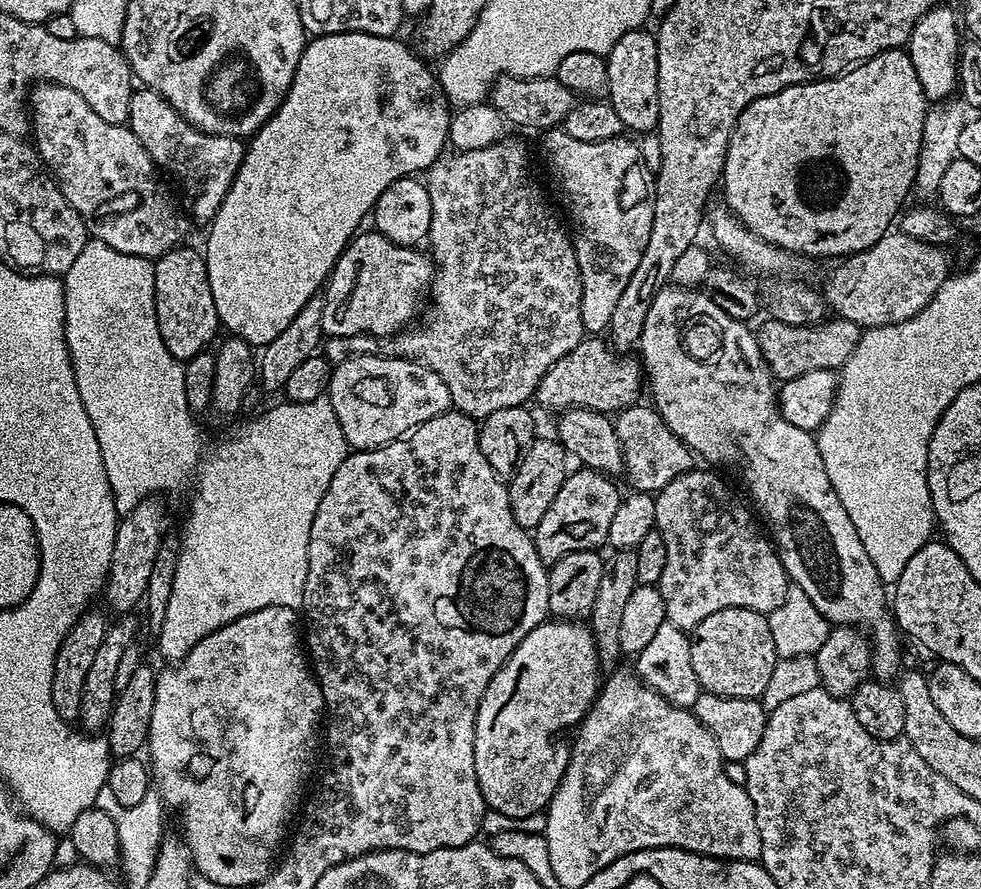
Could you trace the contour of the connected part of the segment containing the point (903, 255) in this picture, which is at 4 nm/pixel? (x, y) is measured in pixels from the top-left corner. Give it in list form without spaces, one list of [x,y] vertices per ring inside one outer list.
[[[899,230],[885,234],[866,251],[851,253],[837,263],[840,265],[829,274],[828,285],[822,288],[824,299],[828,301],[829,309],[837,317],[853,320],[861,329],[877,328],[883,324],[897,324],[899,320],[906,320],[922,311],[948,279],[950,269],[948,269],[948,256],[944,252],[946,251],[943,247],[915,240]]]

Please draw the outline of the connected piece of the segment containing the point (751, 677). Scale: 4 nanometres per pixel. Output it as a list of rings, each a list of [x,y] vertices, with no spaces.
[[[723,608],[718,610],[718,614],[710,614],[710,618],[702,618],[702,622],[697,624],[690,636],[692,649],[690,650],[690,660],[692,669],[696,675],[696,682],[705,692],[712,692],[715,696],[729,696],[730,698],[746,698],[754,700],[763,697],[767,684],[770,682],[770,674],[774,674],[774,666],[778,659],[776,647],[774,646],[774,634],[768,625],[768,616],[763,612],[755,612],[749,608]]]

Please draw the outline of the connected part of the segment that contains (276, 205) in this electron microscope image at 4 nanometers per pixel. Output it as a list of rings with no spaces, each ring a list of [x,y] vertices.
[[[343,32],[342,34],[330,34],[329,36],[317,36],[309,39],[304,45],[304,53],[300,56],[300,61],[296,67],[296,73],[292,79],[292,84],[288,88],[287,94],[284,95],[284,100],[281,102],[280,107],[276,109],[273,116],[264,123],[258,131],[247,141],[246,151],[244,154],[244,161],[240,163],[238,174],[234,178],[234,182],[230,186],[230,190],[226,194],[226,198],[222,202],[222,206],[218,210],[218,214],[212,219],[208,232],[208,252],[206,251],[206,263],[208,265],[208,281],[210,282],[210,290],[214,294],[214,306],[216,313],[220,315],[220,323],[226,329],[229,328],[233,337],[245,340],[246,343],[253,346],[265,346],[272,339],[278,338],[285,330],[288,323],[294,318],[297,311],[302,305],[302,297],[309,291],[308,284],[312,290],[319,289],[321,285],[328,279],[328,274],[331,272],[332,267],[336,264],[336,259],[344,253],[344,249],[348,246],[348,241],[353,236],[357,235],[360,223],[363,222],[364,216],[366,217],[371,213],[372,209],[376,207],[378,198],[386,190],[386,186],[390,186],[396,180],[401,180],[404,176],[409,174],[421,173],[427,169],[428,165],[445,151],[444,143],[449,143],[450,140],[450,108],[447,108],[445,97],[438,91],[438,80],[435,75],[432,76],[428,73],[427,68],[412,54],[411,50],[404,44],[399,44],[399,39],[389,38],[386,36],[371,36],[370,34],[362,34],[361,32]]]

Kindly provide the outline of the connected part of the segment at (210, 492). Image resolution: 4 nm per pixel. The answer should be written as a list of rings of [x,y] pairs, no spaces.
[[[95,238],[89,239],[82,246],[82,254],[74,258],[74,266],[63,273],[64,286],[64,333],[68,343],[68,353],[72,359],[74,378],[78,386],[78,394],[82,394],[82,406],[89,415],[91,425],[95,428],[99,449],[102,451],[103,465],[106,466],[107,481],[110,482],[112,499],[119,515],[128,515],[140,503],[147,501],[152,494],[180,490],[192,482],[192,498],[188,514],[182,528],[182,538],[178,543],[174,585],[171,586],[171,596],[167,603],[166,617],[163,626],[158,630],[158,644],[161,652],[169,661],[179,662],[198,641],[209,636],[214,630],[234,622],[251,612],[257,612],[270,606],[286,606],[296,610],[303,605],[306,574],[308,573],[308,547],[310,546],[310,526],[314,522],[314,514],[318,510],[318,502],[326,494],[326,486],[330,486],[330,478],[338,466],[342,466],[344,457],[349,455],[350,449],[344,440],[342,426],[334,414],[334,406],[328,401],[327,395],[313,396],[303,402],[284,402],[277,408],[261,414],[257,420],[252,420],[244,428],[241,436],[233,440],[224,440],[217,447],[206,449],[199,426],[192,420],[193,413],[188,411],[186,402],[186,386],[184,385],[184,364],[175,360],[166,350],[166,342],[162,342],[162,334],[158,330],[156,317],[156,303],[154,302],[154,270],[155,263],[146,257],[126,254],[121,250],[114,250],[106,246],[106,242]]]

